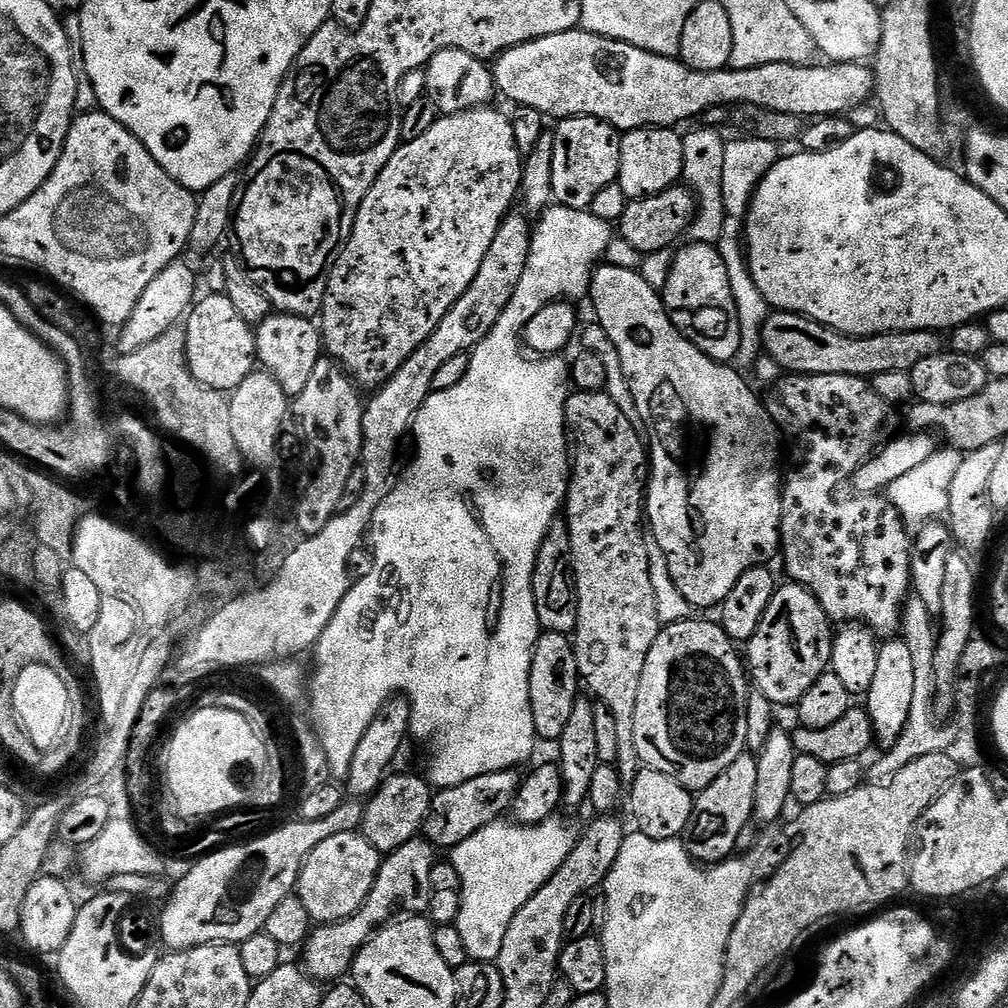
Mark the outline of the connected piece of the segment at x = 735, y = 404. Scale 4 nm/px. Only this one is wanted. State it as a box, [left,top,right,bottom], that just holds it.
[590,262,782,610]

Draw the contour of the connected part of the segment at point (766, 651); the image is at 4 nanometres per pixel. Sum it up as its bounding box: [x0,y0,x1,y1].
[746,583,833,706]

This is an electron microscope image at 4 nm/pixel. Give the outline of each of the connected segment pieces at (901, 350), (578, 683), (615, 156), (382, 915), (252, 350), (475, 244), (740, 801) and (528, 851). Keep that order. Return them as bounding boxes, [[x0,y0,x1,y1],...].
[[761,311,942,378],[530,631,582,741],[552,116,621,209],[302,838,438,982],[184,294,257,394],[322,106,524,390],[686,754,758,866],[450,814,578,962]]

